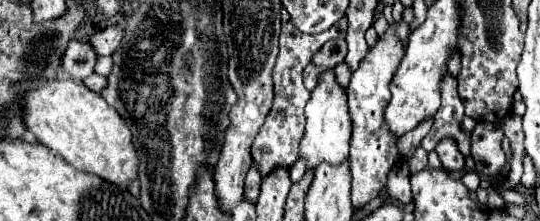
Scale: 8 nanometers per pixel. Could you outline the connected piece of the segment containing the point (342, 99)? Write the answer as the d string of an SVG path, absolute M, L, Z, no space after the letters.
M333 70L331 74L323 74L319 86L311 92L311 100L305 106L305 118L305 134L299 142L299 156L305 160L305 168L315 170L321 162L337 166L347 160L351 140L351 118L347 114L347 96L335 82Z

